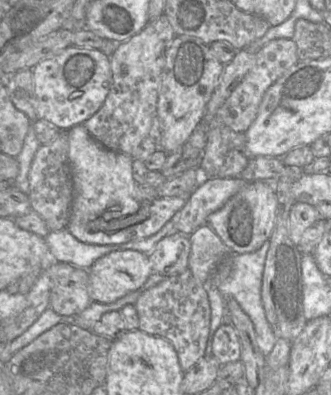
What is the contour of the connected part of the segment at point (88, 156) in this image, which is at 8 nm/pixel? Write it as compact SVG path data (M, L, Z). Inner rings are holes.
M83 124L70 128L68 139L69 163L73 180L73 201L67 229L81 242L107 245L147 238L157 233L170 221L189 199L189 196L153 198L145 195L133 178L132 156L105 148L88 132Z

